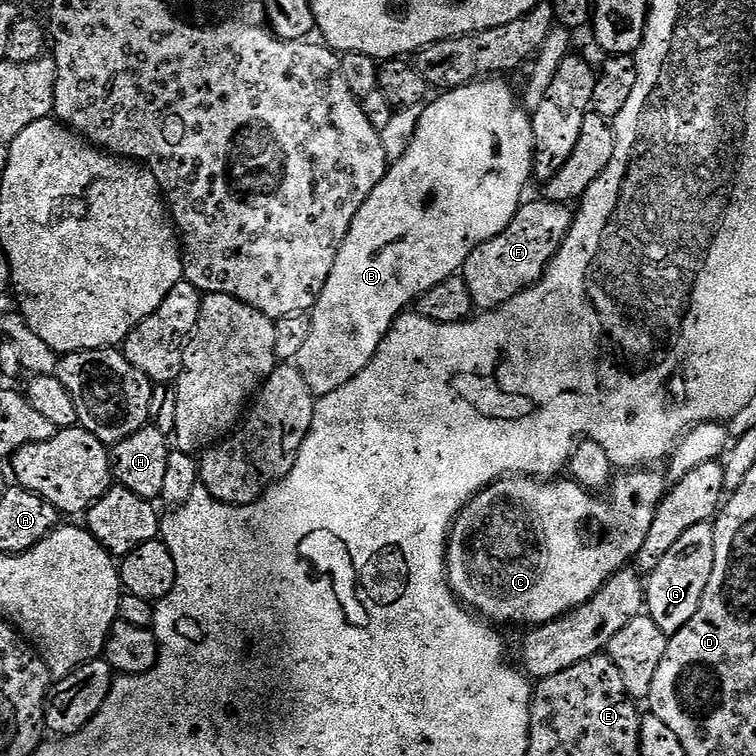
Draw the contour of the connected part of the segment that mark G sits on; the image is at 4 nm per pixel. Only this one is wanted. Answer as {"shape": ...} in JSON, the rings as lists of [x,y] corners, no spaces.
{"shape":[[[711,523],[699,524],[686,530],[676,545],[658,562],[658,566],[646,580],[646,612],[647,615],[662,626],[669,634],[682,630],[694,614],[698,614],[702,594],[706,594],[706,586],[710,582],[710,574],[714,574],[715,527]]]}

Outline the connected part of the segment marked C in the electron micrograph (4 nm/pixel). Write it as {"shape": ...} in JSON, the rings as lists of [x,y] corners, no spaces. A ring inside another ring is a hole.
{"shape":[[[628,470],[617,475],[603,498],[597,498],[587,488],[571,478],[533,478],[517,474],[495,480],[489,488],[483,488],[465,506],[463,511],[456,516],[455,523],[452,524],[452,530],[448,533],[448,584],[473,613],[479,614],[483,619],[496,626],[501,626],[500,624],[539,626],[548,624],[559,616],[565,616],[567,612],[572,612],[590,598],[594,598],[594,594],[598,594],[600,588],[607,583],[611,576],[616,575],[621,568],[639,557],[642,542],[646,542],[646,533],[650,531],[650,522],[654,522],[654,514],[664,498],[665,492],[670,487],[669,481],[664,481],[663,474],[656,471],[660,470]],[[592,516],[600,524],[592,524]]]}

